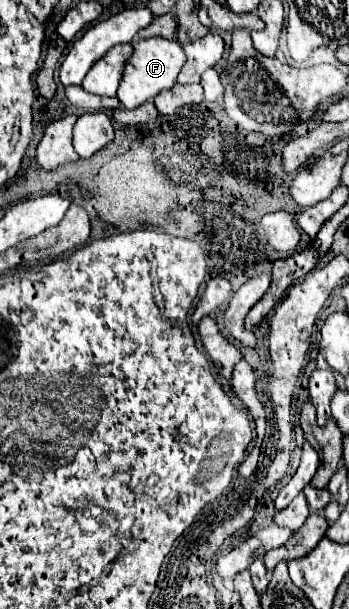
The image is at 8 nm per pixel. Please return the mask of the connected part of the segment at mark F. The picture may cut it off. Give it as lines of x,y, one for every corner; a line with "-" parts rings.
152,37
146,41
136,41
134,43
134,55
126,65
124,77
120,81
120,89
118,89
118,99
126,109
136,109
142,103
154,99
160,91
172,89
176,85
176,77
180,73
180,69
186,63
186,53
182,49
180,43
176,41
168,41
162,37

